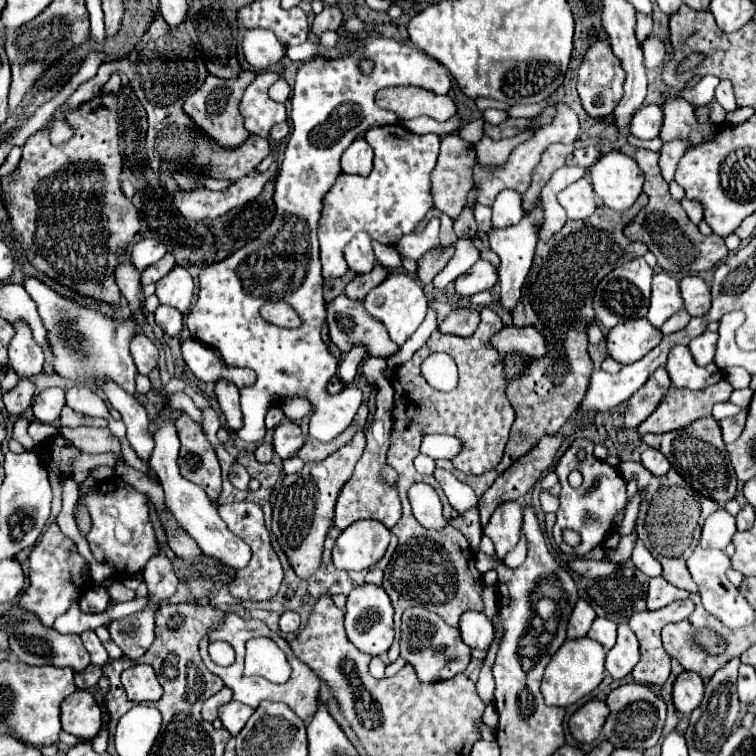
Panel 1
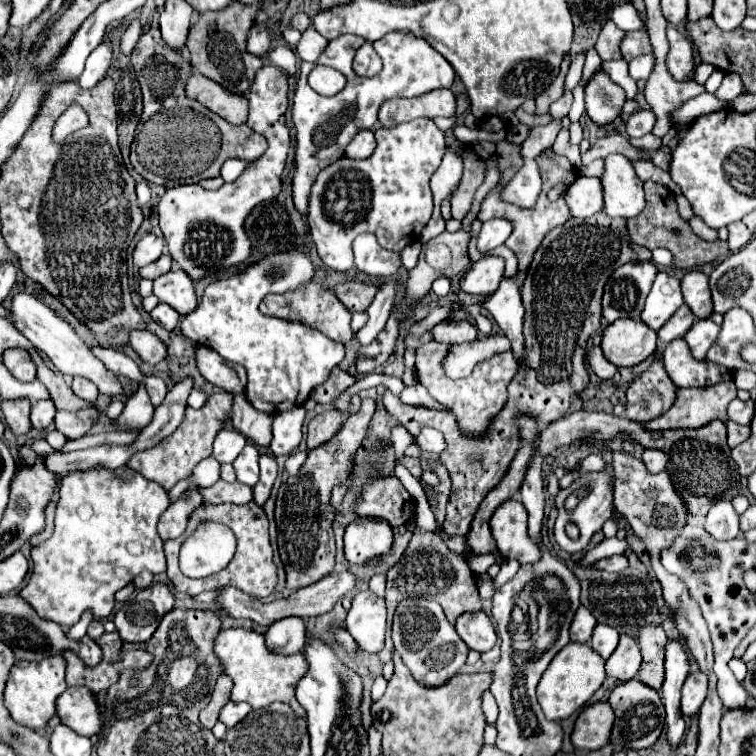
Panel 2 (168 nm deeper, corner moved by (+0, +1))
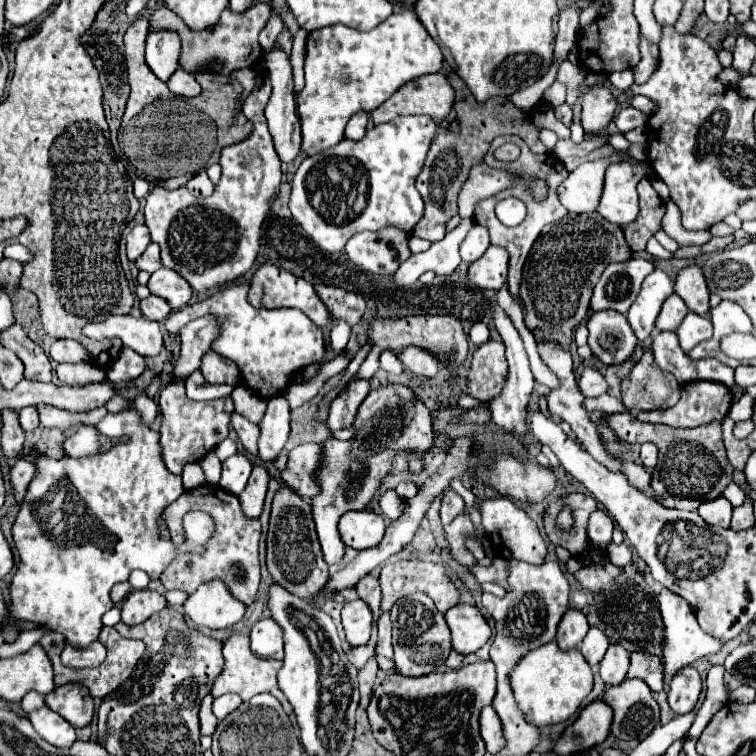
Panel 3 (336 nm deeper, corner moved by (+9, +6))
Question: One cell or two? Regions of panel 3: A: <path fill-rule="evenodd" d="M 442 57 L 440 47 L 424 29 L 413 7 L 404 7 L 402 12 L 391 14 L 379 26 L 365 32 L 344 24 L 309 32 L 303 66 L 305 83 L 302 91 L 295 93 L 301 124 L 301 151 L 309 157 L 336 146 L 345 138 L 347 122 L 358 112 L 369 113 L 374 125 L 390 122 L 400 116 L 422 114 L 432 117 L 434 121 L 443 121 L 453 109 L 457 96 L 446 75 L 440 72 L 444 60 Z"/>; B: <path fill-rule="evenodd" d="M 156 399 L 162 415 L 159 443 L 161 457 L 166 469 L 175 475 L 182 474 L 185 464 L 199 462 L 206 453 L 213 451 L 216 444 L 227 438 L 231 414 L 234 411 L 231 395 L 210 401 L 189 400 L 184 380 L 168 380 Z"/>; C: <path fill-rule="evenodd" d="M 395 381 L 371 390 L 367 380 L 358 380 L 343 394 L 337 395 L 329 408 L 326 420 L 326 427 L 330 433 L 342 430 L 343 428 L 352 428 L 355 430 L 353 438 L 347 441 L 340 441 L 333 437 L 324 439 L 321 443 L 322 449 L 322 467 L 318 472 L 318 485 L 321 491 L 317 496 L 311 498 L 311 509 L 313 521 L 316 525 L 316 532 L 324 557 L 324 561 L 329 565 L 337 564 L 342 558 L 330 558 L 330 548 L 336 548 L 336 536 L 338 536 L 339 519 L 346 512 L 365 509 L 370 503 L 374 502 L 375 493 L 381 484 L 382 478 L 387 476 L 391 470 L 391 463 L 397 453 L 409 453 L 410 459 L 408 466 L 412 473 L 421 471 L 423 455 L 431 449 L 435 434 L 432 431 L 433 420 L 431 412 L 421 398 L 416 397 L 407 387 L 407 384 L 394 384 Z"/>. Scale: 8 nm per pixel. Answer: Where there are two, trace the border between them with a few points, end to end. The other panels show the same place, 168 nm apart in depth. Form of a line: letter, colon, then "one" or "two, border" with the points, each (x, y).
A: two, border (439, 72), (420, 75), (401, 85), (385, 101), (369, 113)
B: one
C: two, border (371, 390), (359, 405), (355, 418), (352, 421), (353, 426)

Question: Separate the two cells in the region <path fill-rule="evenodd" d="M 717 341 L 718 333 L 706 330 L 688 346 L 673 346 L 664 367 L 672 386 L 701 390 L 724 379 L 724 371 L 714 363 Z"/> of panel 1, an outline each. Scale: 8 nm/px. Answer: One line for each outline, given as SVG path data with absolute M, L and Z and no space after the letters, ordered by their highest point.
M706 330L688 345L697 366L705 367L714 363L717 341L718 333Z
M675 345L669 351L666 368L672 386L701 390L724 379L724 371L715 363L697 366L688 346Z

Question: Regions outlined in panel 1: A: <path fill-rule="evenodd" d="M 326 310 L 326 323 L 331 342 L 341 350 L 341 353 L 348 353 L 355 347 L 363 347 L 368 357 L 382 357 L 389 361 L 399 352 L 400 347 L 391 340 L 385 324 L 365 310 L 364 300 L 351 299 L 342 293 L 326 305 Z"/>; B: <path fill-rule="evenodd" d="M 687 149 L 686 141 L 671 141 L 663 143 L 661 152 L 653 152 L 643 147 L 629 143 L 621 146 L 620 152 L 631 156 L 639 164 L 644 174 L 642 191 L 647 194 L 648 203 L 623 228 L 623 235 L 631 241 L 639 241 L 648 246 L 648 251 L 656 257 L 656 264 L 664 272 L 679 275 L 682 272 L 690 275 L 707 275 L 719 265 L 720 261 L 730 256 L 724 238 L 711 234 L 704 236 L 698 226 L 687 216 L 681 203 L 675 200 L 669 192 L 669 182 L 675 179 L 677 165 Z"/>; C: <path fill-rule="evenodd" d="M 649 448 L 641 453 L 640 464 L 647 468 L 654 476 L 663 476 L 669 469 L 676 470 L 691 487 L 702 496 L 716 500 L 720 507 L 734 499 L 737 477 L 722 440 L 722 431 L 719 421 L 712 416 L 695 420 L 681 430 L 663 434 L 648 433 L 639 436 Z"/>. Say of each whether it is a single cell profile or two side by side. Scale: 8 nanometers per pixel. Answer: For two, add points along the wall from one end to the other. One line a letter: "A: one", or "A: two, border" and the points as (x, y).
A: one
B: two, border (660, 153), (657, 165), (660, 175), (668, 183)
C: two, border (649, 447), (655, 447), (664, 456), (671, 468)

